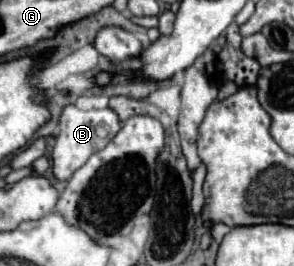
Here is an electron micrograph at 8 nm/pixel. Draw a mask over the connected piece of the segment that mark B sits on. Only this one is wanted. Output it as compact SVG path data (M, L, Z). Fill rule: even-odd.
M66 105L62 109L60 115L60 123L58 123L58 135L56 135L56 145L52 149L52 171L54 177L58 181L68 181L74 171L78 171L90 155L94 155L96 151L104 149L112 137L118 133L120 129L120 119L116 117L116 113L112 109L90 109L90 111L82 111L74 105Z

